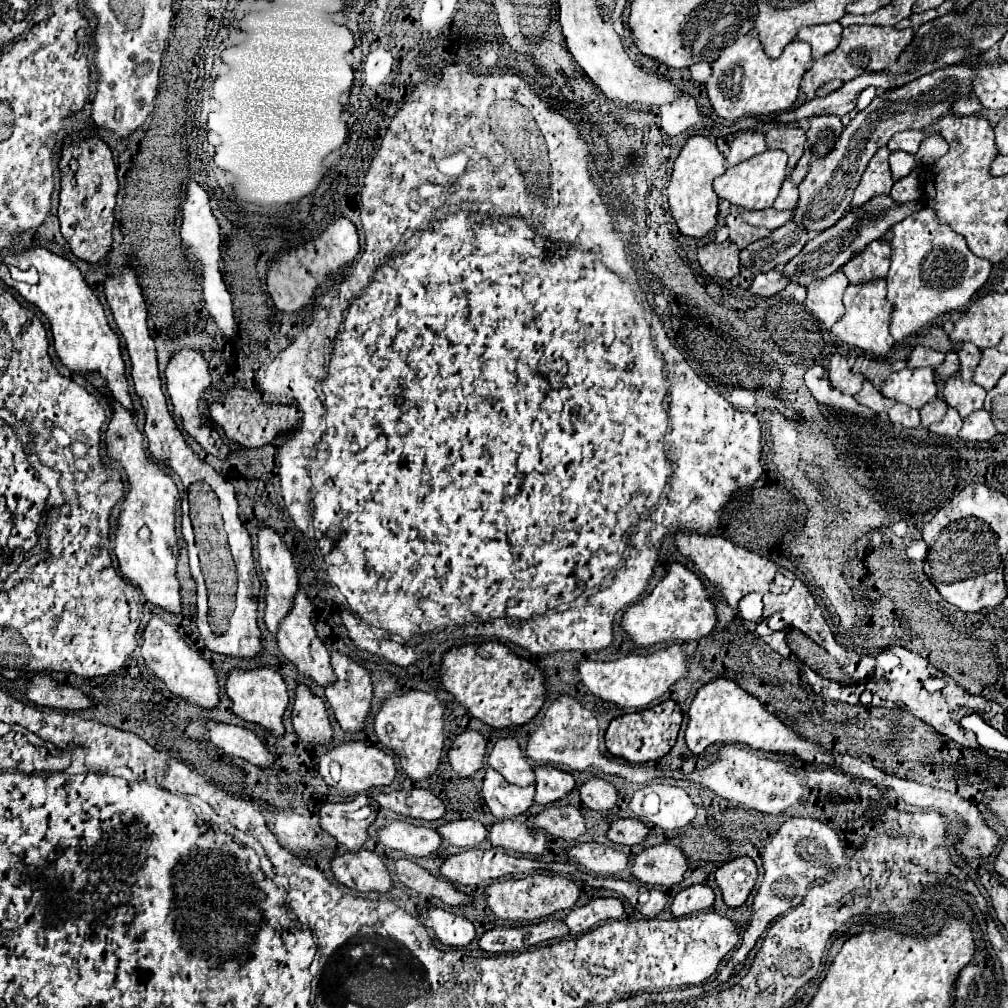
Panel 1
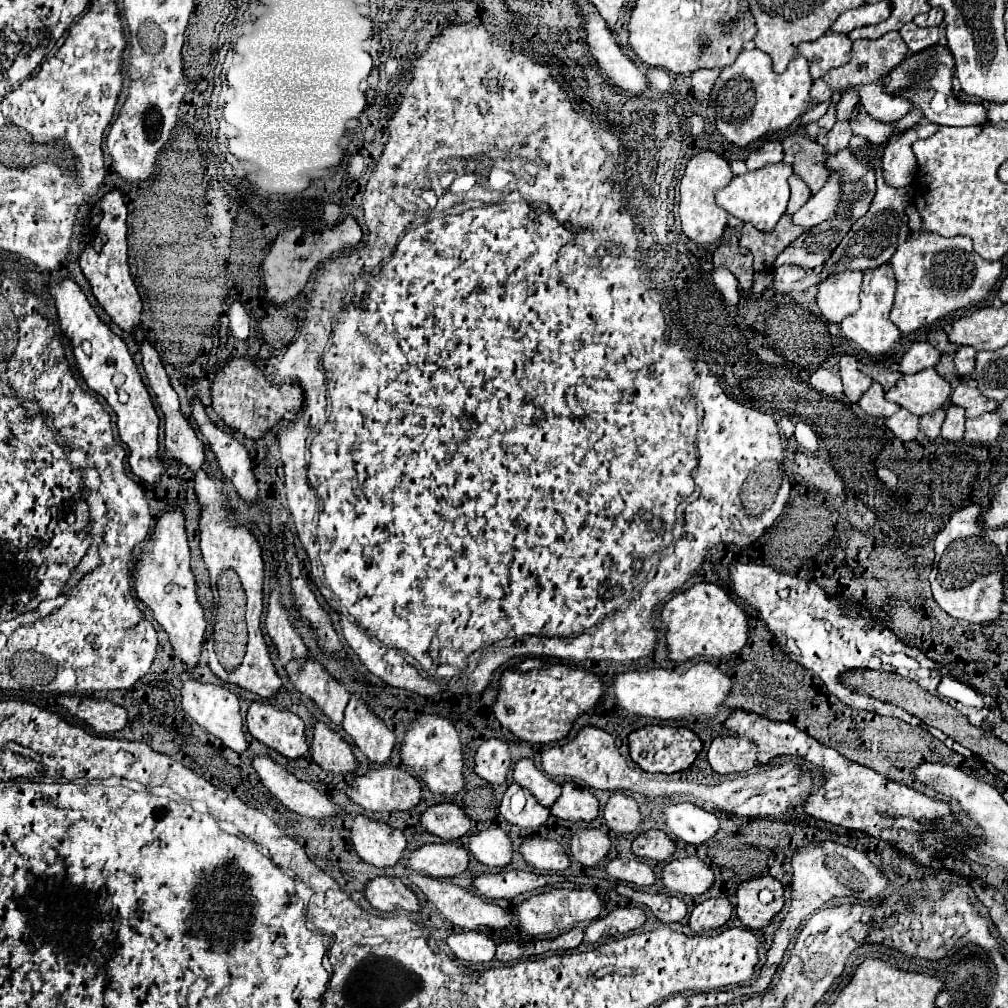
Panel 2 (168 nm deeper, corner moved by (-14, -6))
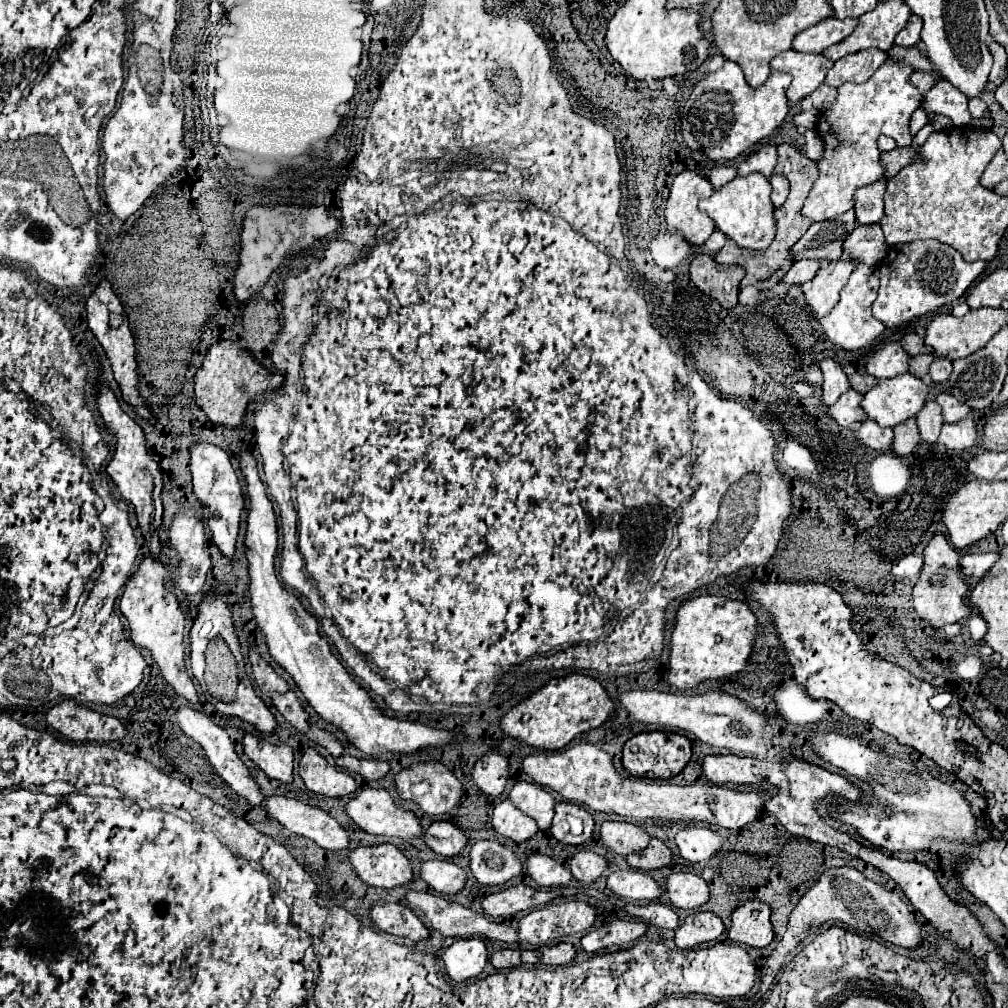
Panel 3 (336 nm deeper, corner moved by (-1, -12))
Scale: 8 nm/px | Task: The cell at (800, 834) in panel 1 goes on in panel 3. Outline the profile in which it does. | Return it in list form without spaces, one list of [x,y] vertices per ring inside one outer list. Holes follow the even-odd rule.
[[[846,866],[844,868],[830,868],[820,876],[820,880],[804,894],[800,904],[792,910],[786,934],[782,936],[782,940],[778,942],[772,956],[762,966],[760,994],[764,994],[768,990],[768,986],[774,982],[778,972],[784,968],[784,960],[802,944],[802,936],[806,942],[812,930],[818,930],[820,926],[824,926],[828,922],[848,924],[850,928],[854,928],[866,936],[868,934],[880,936],[882,940],[886,940],[894,946],[906,948],[906,950],[914,950],[922,944],[920,924],[918,924],[916,916],[908,910],[908,904],[896,892],[892,892],[880,884],[874,884],[872,880],[866,880],[854,868],[846,868]],[[888,930],[894,930],[894,932],[888,932]]]

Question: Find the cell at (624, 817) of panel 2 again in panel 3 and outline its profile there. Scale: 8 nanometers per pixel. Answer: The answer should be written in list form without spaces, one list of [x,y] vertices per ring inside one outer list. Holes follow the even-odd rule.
[[[604,822],[600,828],[600,838],[610,850],[622,856],[640,852],[650,844],[650,834],[630,822]]]

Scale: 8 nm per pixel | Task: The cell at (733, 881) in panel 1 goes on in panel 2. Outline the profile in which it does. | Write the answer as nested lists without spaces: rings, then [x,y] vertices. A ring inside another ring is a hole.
[[[757,876],[737,888],[737,916],[747,928],[765,928],[783,908],[783,884],[771,876]]]

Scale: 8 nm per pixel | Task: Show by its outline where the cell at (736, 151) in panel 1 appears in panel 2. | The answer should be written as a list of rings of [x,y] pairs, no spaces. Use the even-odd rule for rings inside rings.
[[[773,140],[773,142],[765,142],[759,150],[751,152],[745,162],[747,162],[747,168],[749,168],[749,170],[759,170],[761,166],[775,164],[775,162],[781,162],[781,160],[783,160],[781,142],[775,142],[775,140]]]

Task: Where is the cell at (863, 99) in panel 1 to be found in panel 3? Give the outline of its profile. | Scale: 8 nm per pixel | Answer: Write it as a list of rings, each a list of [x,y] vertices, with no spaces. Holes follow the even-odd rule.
[[[888,58],[874,76],[864,84],[844,82],[838,86],[838,96],[832,106],[820,112],[816,132],[824,142],[824,152],[820,156],[818,170],[820,176],[814,182],[810,196],[804,202],[802,214],[812,222],[832,220],[850,208],[854,208],[854,192],[882,178],[886,172],[880,162],[880,150],[876,138],[880,134],[892,136],[898,148],[910,148],[912,136],[908,130],[910,116],[922,104],[922,94],[910,84],[910,74],[914,68],[906,62],[896,62]]]

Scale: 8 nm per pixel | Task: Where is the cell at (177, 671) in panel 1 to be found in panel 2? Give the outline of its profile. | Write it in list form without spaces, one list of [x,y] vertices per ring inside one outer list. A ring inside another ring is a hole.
[[[185,668],[179,674],[183,686],[181,686],[181,708],[183,712],[193,718],[199,726],[203,726],[207,732],[211,732],[213,736],[217,736],[225,746],[229,746],[233,752],[245,752],[247,750],[247,740],[243,736],[241,730],[241,714],[239,714],[239,698],[221,684],[207,684],[201,680],[195,680],[195,676]]]

